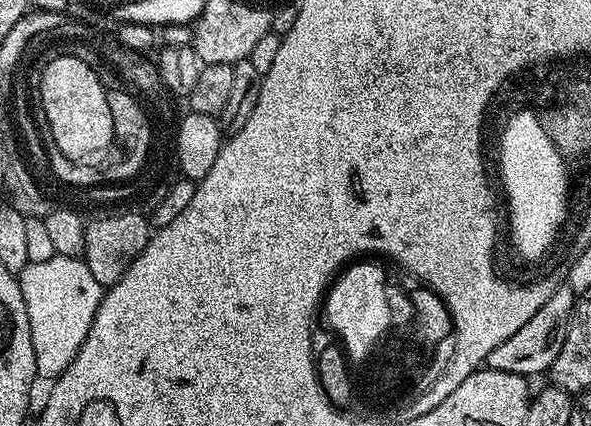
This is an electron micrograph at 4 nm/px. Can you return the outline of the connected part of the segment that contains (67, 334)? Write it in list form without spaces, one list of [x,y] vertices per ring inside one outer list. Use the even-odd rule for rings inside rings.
[[[55,255],[49,262],[26,264],[17,279],[29,314],[29,330],[37,362],[36,377],[40,381],[54,381],[77,358],[103,301],[104,285],[93,278],[87,261],[76,256]]]

